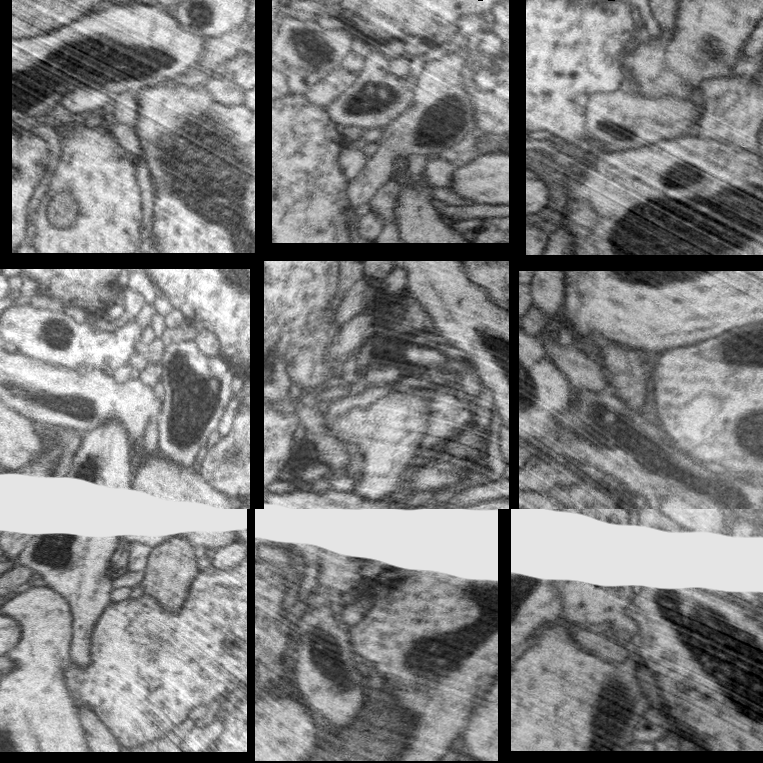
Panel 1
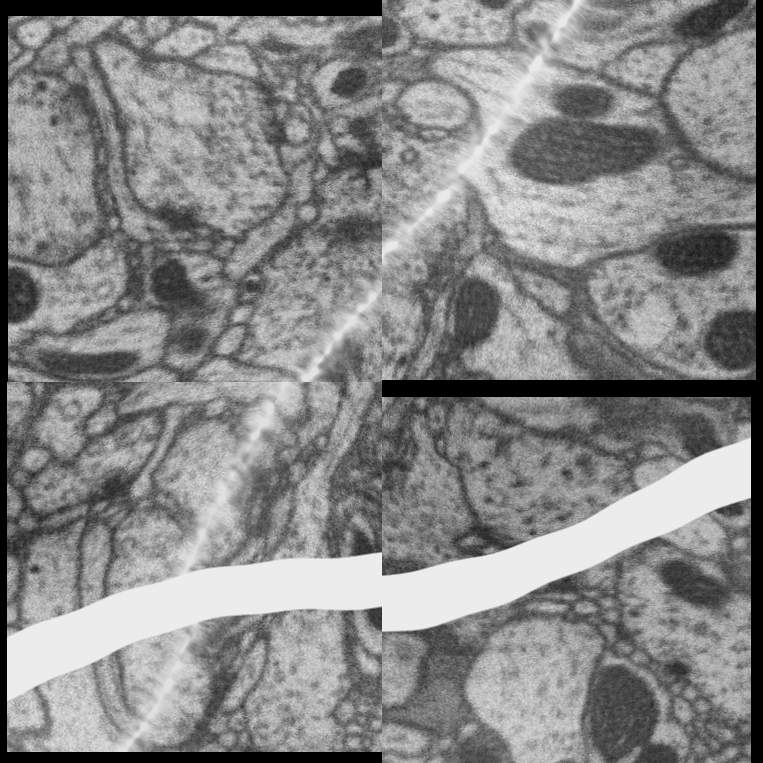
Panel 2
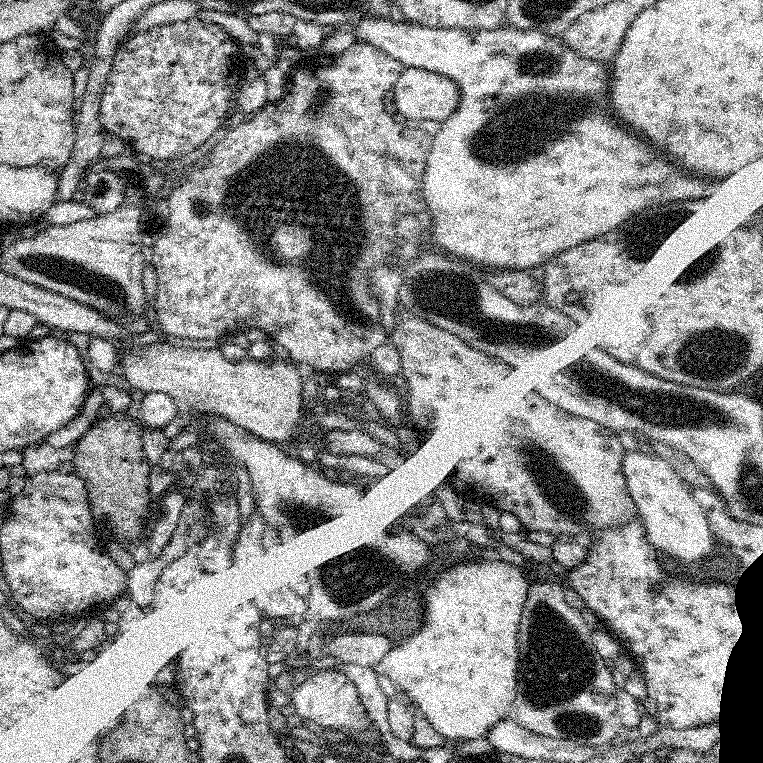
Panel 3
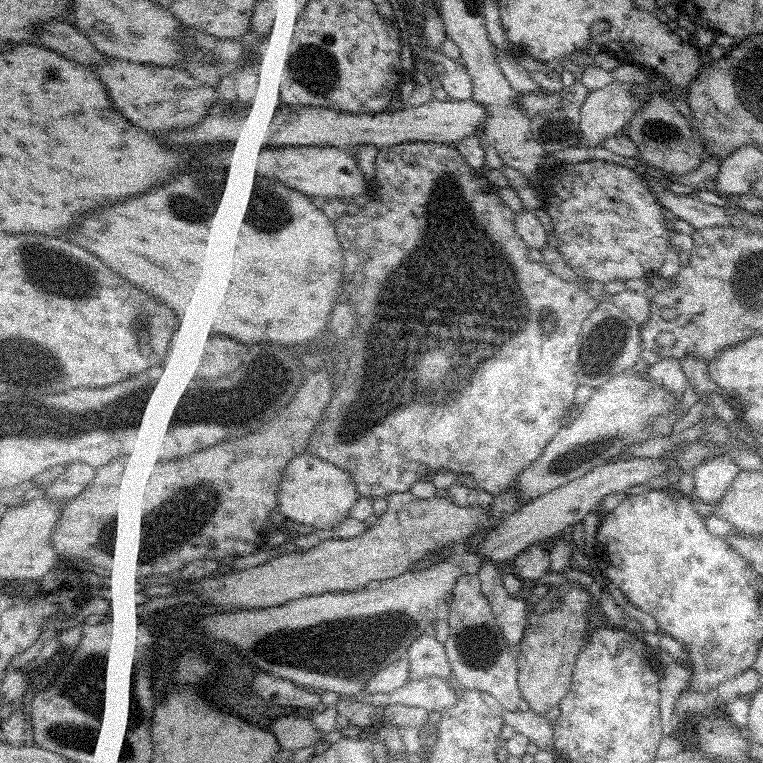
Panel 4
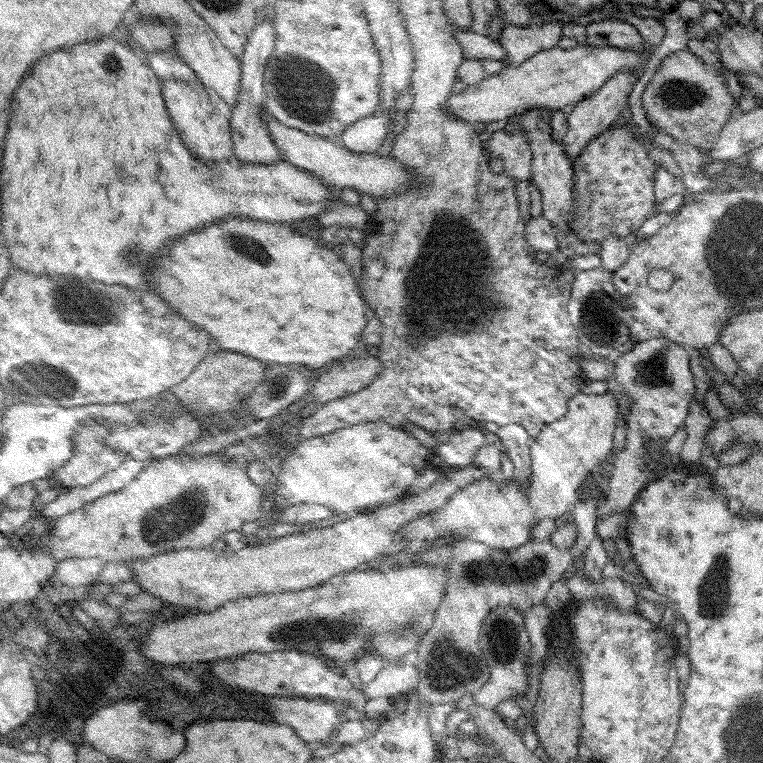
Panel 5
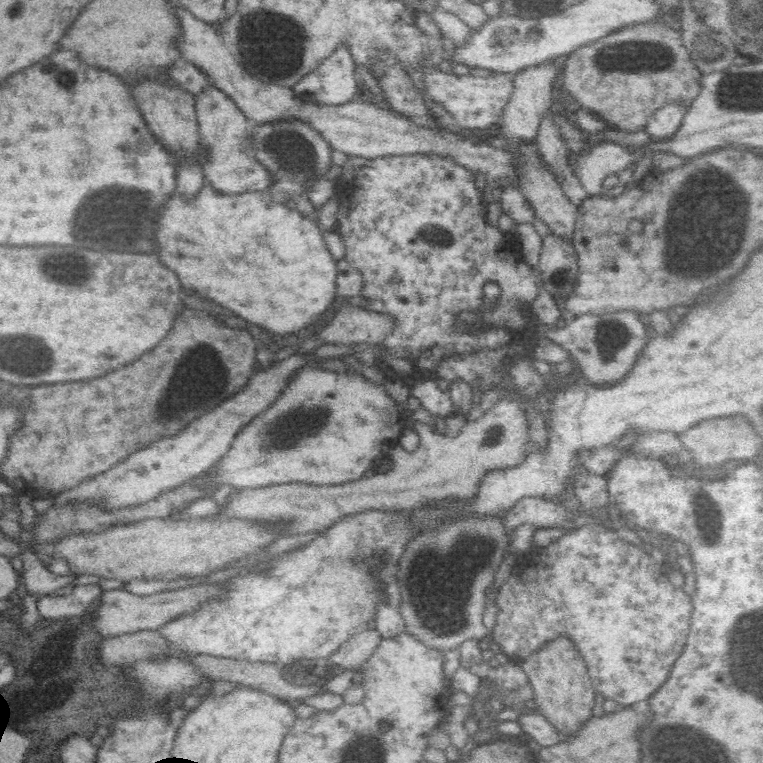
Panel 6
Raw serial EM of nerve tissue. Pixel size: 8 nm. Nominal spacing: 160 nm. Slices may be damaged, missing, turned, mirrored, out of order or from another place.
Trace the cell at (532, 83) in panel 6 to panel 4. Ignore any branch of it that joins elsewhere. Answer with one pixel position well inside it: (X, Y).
(606, 112)

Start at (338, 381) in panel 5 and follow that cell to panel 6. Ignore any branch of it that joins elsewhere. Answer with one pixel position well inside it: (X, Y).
(350, 326)

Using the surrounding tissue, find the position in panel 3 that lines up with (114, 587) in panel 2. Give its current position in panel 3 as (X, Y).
(24, 532)

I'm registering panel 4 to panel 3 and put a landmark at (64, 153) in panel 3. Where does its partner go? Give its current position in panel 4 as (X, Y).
(701, 312)

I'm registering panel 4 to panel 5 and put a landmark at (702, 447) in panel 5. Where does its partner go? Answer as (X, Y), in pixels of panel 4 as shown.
(678, 473)

